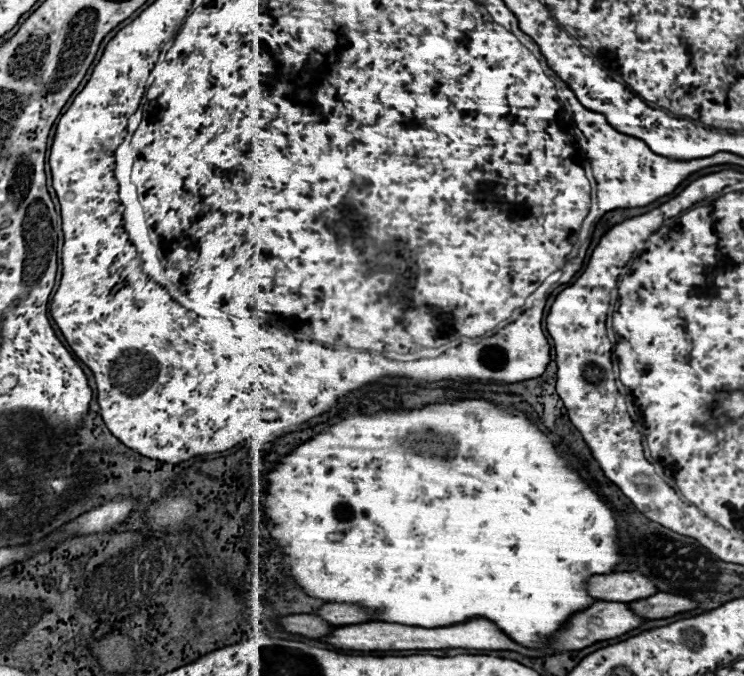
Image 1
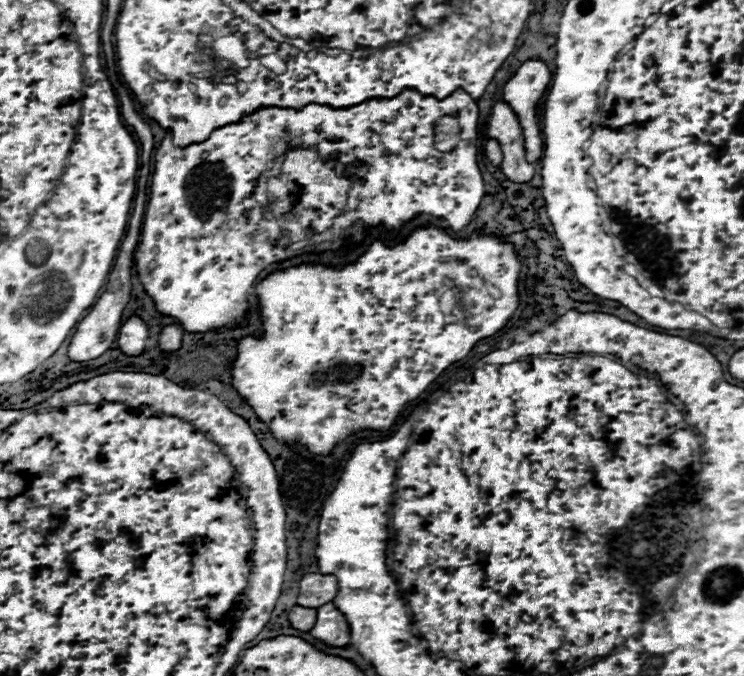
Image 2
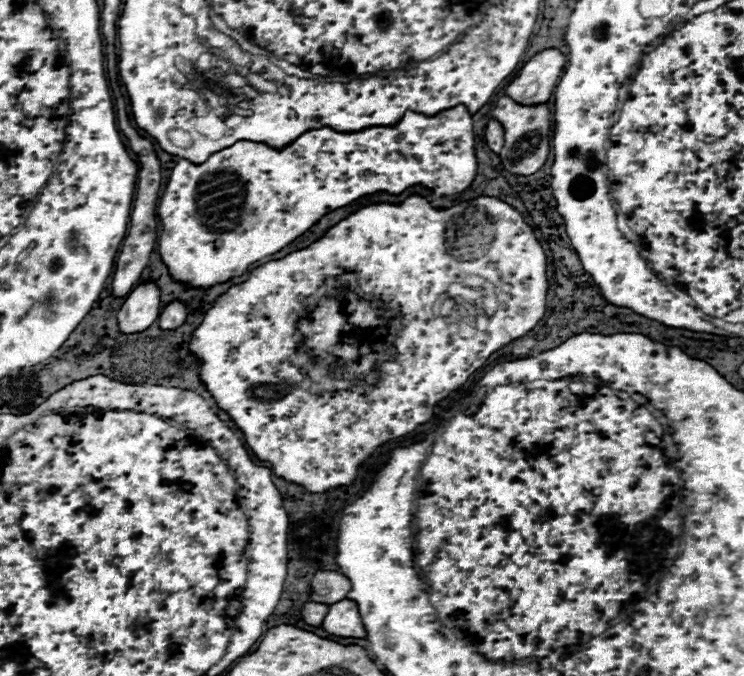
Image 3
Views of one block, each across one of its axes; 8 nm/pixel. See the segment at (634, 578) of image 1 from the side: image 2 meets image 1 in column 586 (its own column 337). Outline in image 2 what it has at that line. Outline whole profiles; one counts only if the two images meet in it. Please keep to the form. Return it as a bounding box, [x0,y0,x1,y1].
[300,574,338,608]

